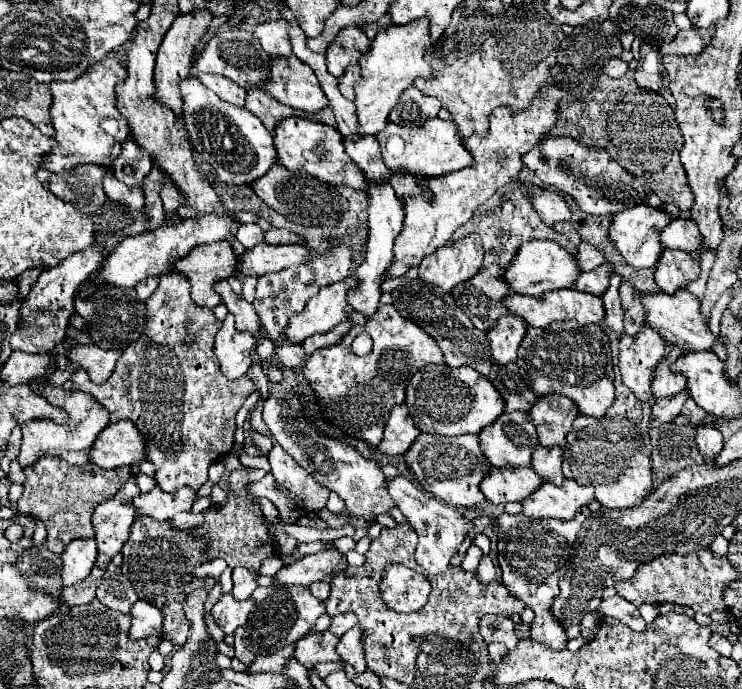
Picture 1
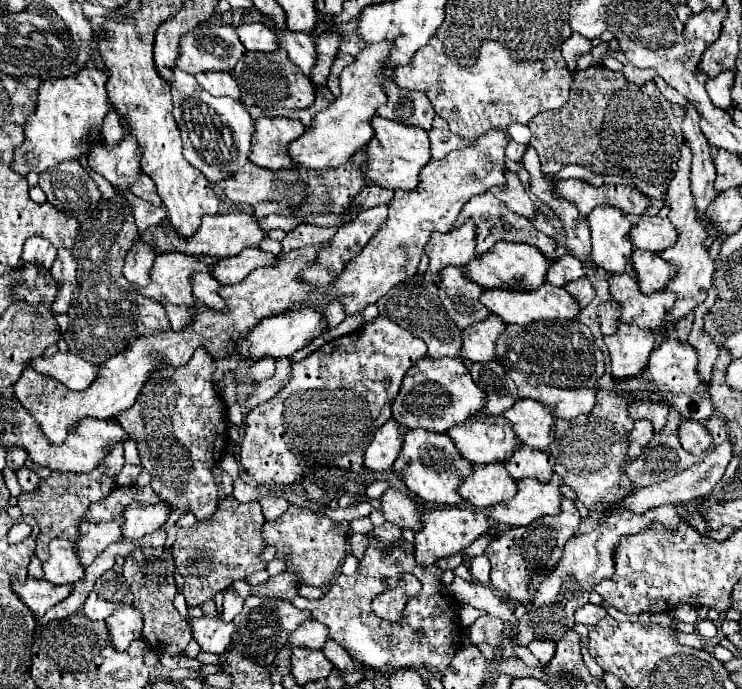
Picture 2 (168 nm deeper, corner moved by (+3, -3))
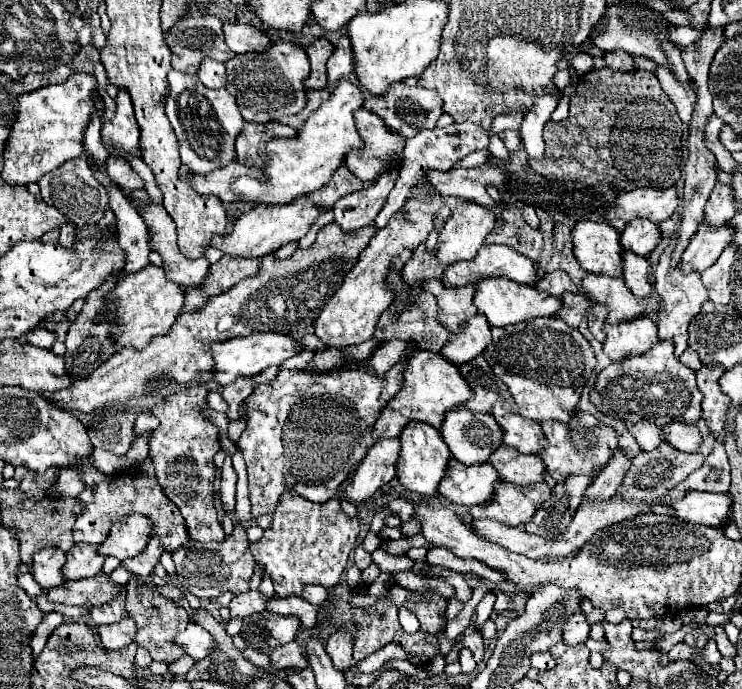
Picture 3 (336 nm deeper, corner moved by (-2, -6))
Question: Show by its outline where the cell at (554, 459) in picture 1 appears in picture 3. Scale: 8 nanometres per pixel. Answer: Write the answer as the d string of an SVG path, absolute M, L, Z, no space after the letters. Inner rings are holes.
M500 445L492 453L490 463L498 469L502 481L516 485L538 485L546 475L546 465L540 455L520 453L510 445Z

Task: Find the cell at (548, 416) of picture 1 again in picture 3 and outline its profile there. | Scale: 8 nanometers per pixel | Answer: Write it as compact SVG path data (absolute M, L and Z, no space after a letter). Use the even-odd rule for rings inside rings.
M496 401L492 409L494 419L504 429L504 443L520 449L522 453L538 453L548 447L546 435L538 421L530 421L522 417L514 407L508 409L508 403Z

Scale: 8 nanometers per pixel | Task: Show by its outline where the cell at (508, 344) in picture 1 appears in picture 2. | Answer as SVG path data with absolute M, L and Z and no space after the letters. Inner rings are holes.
M489 314L487 320L471 324L469 328L463 330L463 348L461 348L461 358L469 362L491 362L495 358L495 340L503 332L505 322L497 318L495 314Z

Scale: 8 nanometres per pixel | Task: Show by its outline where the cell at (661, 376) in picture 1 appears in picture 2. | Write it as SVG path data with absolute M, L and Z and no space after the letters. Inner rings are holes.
M635 402L629 406L629 414L633 420L649 420L653 424L653 432L663 430L669 414L669 406L661 402Z

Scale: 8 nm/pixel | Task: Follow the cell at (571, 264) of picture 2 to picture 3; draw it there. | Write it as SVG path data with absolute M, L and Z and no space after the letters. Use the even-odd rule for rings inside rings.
M554 271L554 273L548 273L546 277L542 277L538 283L536 283L536 289L540 291L546 291L550 295L562 295L564 291L572 291L572 293L578 293L578 287L572 283L570 275L566 271Z

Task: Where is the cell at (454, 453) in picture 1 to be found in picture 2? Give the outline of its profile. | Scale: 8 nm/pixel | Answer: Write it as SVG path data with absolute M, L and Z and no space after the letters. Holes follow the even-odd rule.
M415 428L415 430L409 430L405 434L403 450L393 464L393 470L399 476L399 480L413 494L421 496L421 500L425 500L425 502L449 504L449 506L463 502L457 488L461 486L465 476L471 472L471 468L473 466L457 452L455 444L451 442L451 438L447 434L429 432L429 430L423 430L423 428Z

